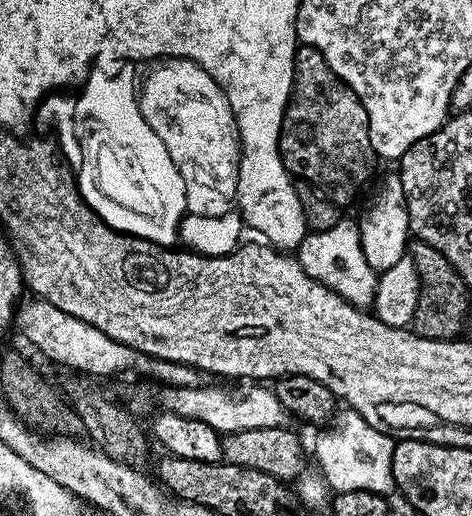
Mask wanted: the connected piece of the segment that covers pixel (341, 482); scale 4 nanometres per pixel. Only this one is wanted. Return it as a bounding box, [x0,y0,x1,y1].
[314,409,395,495]

